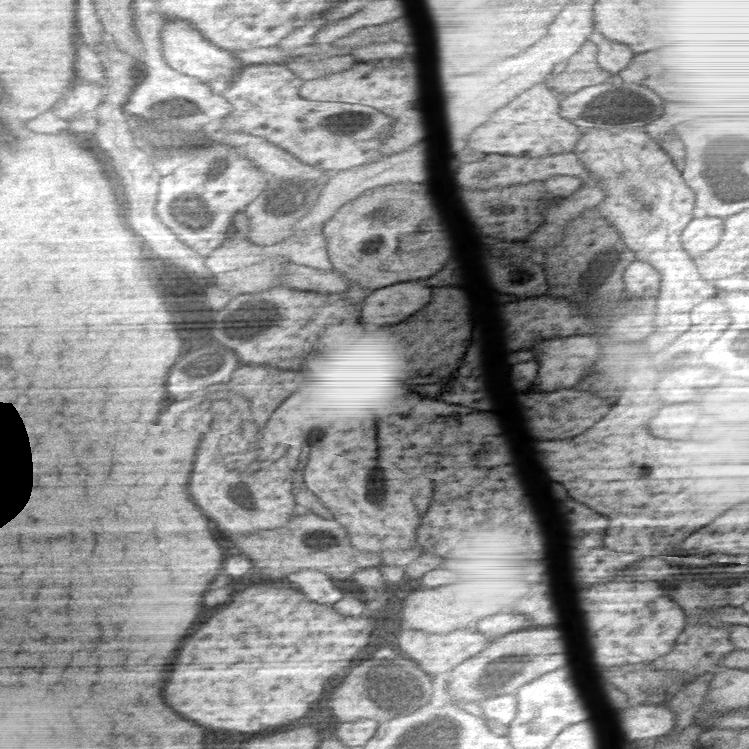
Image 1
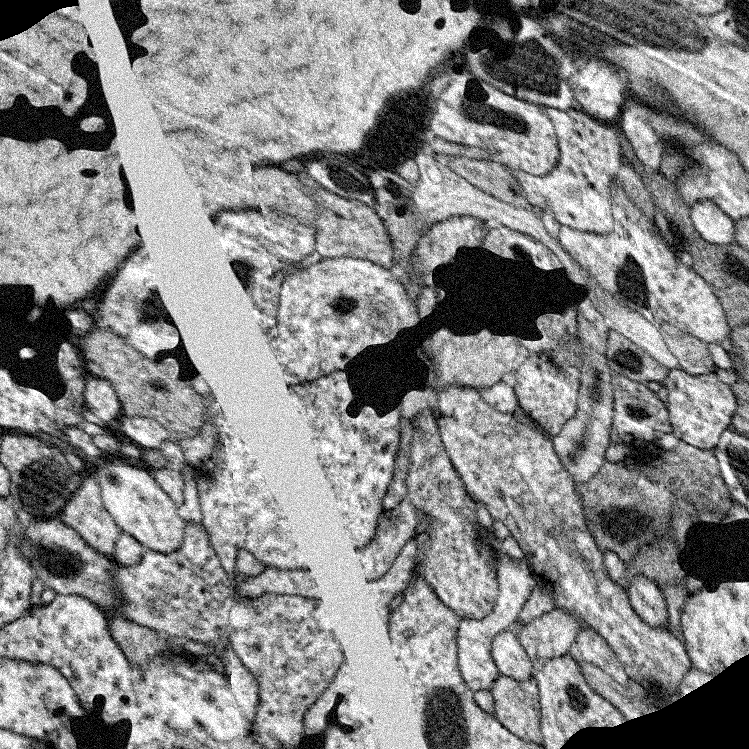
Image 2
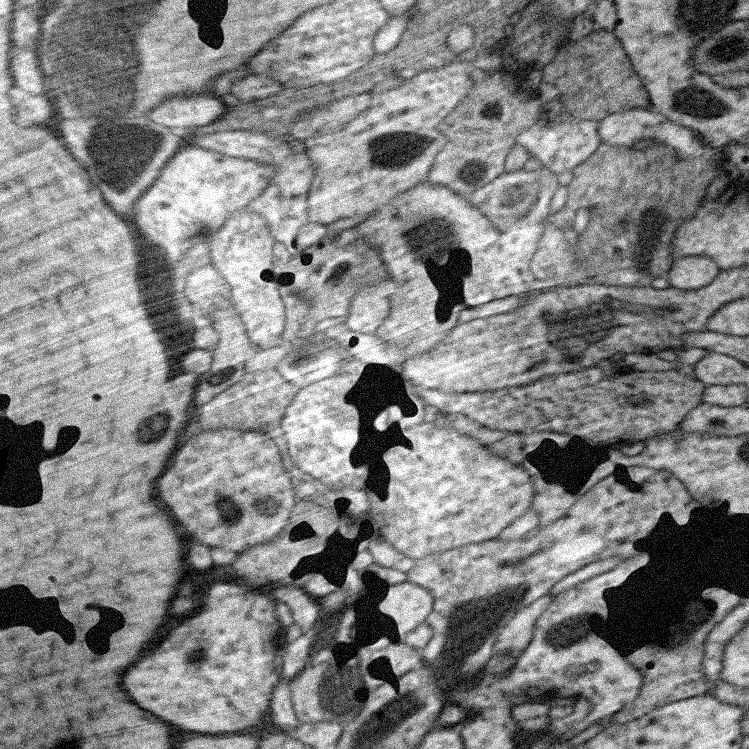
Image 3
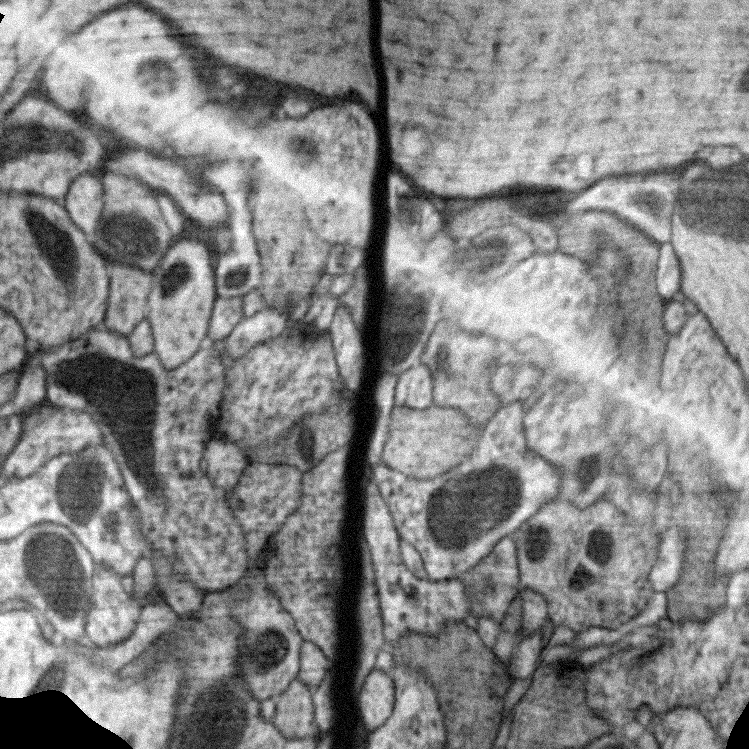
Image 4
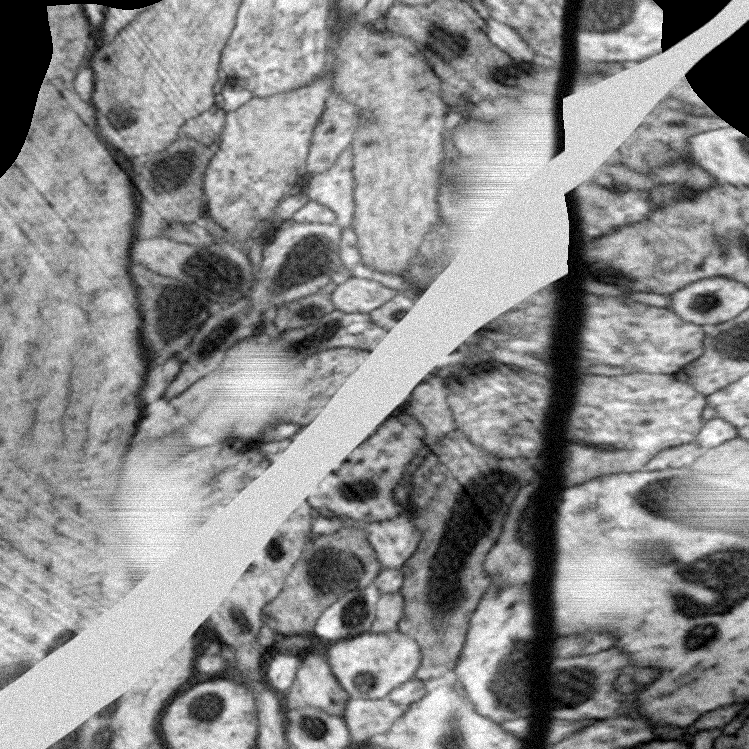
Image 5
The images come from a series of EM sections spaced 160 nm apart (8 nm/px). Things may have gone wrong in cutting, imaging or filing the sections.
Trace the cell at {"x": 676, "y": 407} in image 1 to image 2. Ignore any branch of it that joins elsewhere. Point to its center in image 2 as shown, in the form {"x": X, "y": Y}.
{"x": 515, "y": 579}

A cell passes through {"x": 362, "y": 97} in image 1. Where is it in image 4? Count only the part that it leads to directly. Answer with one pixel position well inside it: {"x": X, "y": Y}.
{"x": 563, "y": 424}

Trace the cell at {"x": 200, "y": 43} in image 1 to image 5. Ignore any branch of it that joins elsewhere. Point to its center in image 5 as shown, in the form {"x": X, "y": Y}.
{"x": 209, "y": 128}

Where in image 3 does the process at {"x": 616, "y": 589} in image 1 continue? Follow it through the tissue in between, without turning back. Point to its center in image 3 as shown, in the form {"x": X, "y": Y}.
{"x": 570, "y": 655}

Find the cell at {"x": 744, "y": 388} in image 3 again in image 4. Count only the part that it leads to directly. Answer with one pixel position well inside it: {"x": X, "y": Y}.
{"x": 313, "y": 665}

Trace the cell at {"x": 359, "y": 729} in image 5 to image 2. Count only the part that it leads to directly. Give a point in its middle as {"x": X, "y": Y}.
{"x": 83, "y": 512}

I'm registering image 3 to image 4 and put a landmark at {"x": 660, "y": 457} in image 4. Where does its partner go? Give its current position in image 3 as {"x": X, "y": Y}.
{"x": 382, "y": 93}

